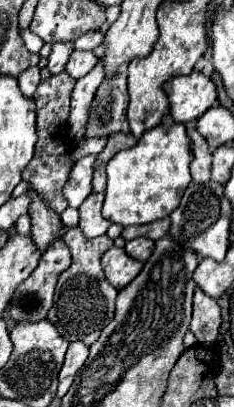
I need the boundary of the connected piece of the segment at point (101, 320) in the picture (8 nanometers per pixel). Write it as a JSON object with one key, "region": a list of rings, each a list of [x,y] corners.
{"region":[[[78,227],[68,229],[62,237],[72,253],[72,265],[60,273],[54,293],[54,305],[48,311],[46,319],[60,331],[60,335],[68,341],[82,341],[86,345],[92,345],[100,331],[112,321],[114,315],[114,301],[118,291],[106,283],[100,259],[102,255],[114,245],[112,239],[106,235],[100,235],[96,239],[86,239]]]}

